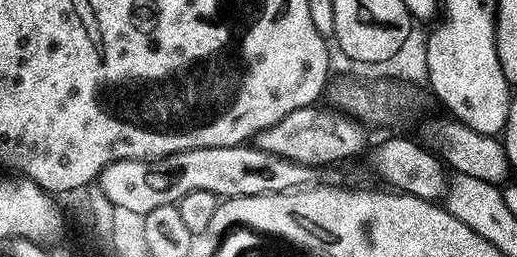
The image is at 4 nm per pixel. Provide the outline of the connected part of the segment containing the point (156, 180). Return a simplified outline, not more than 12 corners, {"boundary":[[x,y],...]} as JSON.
{"boundary":[[253,144],[103,168],[102,197],[143,215],[192,191],[263,196],[316,169]]}

